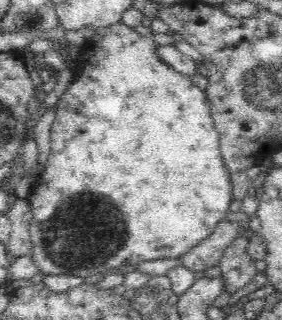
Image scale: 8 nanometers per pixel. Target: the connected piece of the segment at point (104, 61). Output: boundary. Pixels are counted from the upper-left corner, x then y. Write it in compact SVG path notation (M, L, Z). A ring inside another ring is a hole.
M114 23L113 25L108 25L107 27L100 27L97 33L85 42L82 47L82 55L78 58L79 69L76 72L75 80L71 83L64 94L59 98L57 103L58 112L56 112L56 118L54 124L52 124L52 142L51 142L51 153L48 160L44 164L43 170L39 171L35 177L35 182L31 188L30 193L27 198L30 199L30 206L32 208L32 220L30 224L30 234L31 234L31 245L32 250L30 255L34 262L40 267L41 273L44 274L64 274L72 276L80 276L80 272L92 272L102 273L104 270L114 270L115 268L120 268L120 266L135 266L144 262L144 260L160 260L163 258L182 258L190 252L190 250L196 248L200 242L204 242L206 238L210 238L214 234L214 230L218 226L218 223L226 218L226 214L230 210L230 203L233 201L232 196L232 183L230 182L230 172L228 172L228 167L224 165L224 159L222 158L222 153L220 150L220 135L214 126L211 114L210 105L208 99L206 98L205 92L194 86L192 84L189 76L181 74L177 70L170 68L162 59L155 53L155 46L158 45L152 41L152 39L146 38L144 36L138 35L135 31L132 31L130 27L124 25L123 23Z

